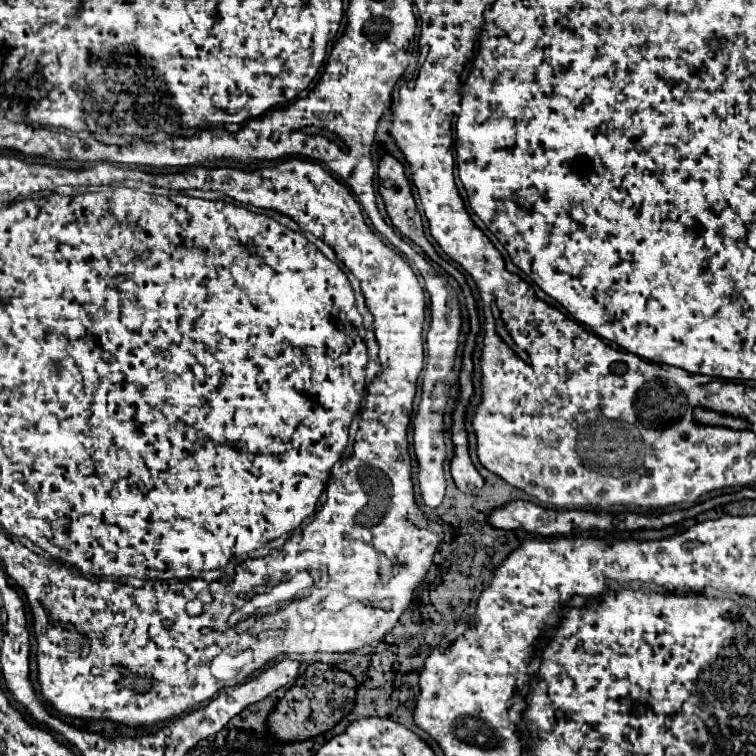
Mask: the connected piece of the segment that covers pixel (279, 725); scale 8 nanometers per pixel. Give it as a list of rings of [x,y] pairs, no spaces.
[[[322,662],[312,664],[278,702],[278,706],[268,718],[268,730],[274,738],[282,742],[308,740],[334,728],[352,710],[354,696],[356,696],[356,682],[350,674]]]

